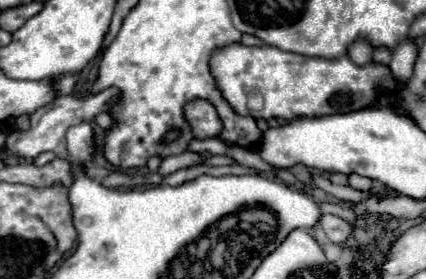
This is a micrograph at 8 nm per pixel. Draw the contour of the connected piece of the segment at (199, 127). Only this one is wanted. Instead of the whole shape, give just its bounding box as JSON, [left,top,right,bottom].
[183,98,223,140]

